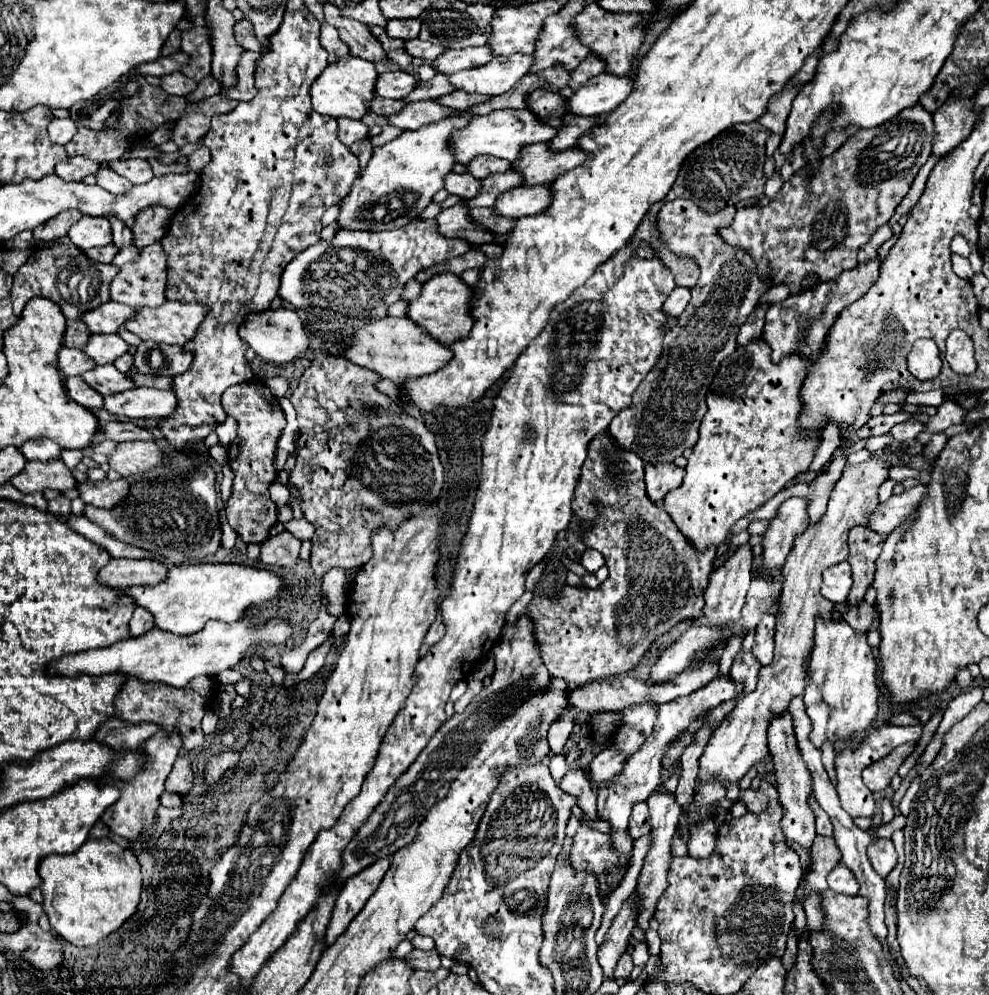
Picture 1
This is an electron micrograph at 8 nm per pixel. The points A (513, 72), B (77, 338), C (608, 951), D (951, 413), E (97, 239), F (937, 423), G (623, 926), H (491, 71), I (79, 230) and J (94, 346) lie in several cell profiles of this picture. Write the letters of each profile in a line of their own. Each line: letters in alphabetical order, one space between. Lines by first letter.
A H
B
C G
D F
E I
J

